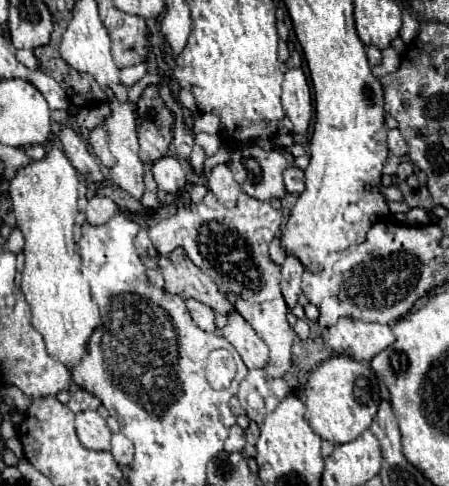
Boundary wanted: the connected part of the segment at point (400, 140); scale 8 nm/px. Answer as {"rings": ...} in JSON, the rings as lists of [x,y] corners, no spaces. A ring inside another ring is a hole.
{"rings":[[[389,130],[389,152],[393,156],[405,156],[407,154],[407,142],[399,130]]]}

